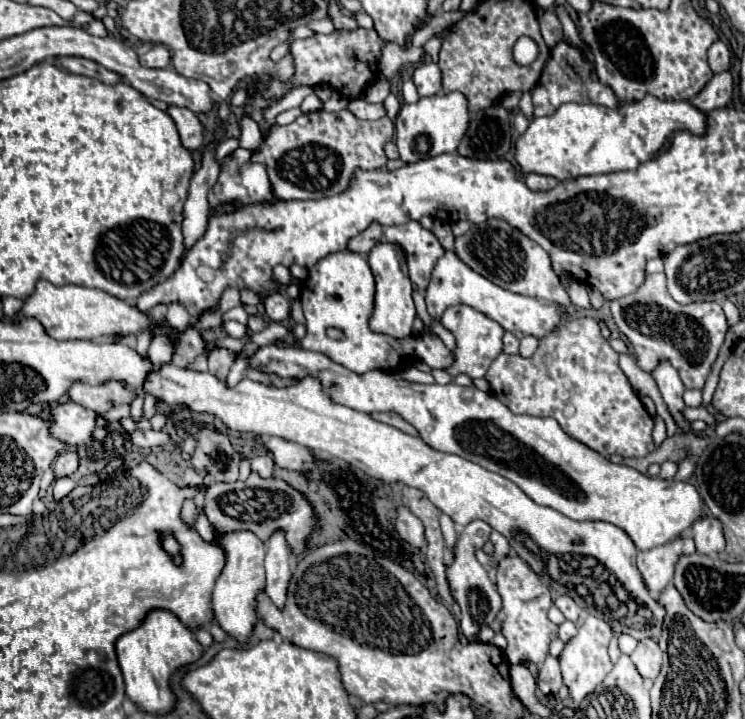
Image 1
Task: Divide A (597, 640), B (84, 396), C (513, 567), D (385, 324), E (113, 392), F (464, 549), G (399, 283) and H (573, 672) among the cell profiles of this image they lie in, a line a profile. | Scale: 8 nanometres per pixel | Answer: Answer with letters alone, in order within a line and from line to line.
A H
B E
C
D G
F

